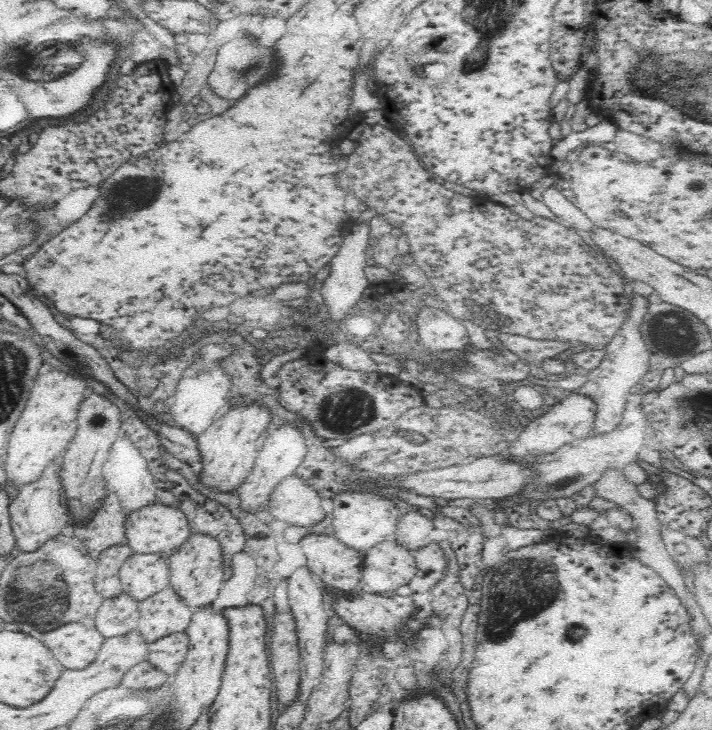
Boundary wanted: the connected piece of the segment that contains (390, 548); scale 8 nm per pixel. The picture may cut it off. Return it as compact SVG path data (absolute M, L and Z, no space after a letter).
M393 541L369 548L362 555L362 578L357 591L382 595L396 588L403 588L417 572L415 558L408 549Z

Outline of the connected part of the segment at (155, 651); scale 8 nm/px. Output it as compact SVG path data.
M186 632L174 633L148 646L146 661L154 668L173 677L180 664L185 661L189 648L189 638Z

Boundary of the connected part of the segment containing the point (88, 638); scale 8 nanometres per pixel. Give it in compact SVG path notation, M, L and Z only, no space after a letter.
M78 622L60 626L40 638L44 638L44 644L52 650L54 658L70 670L80 670L92 664L104 640L96 630Z

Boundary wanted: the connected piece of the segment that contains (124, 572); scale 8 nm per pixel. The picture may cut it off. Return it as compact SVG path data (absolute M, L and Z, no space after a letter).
M132 553L132 558L128 558L120 568L120 580L124 584L124 590L134 600L138 600L138 603L169 586L169 570L162 570L158 561L154 554L141 556Z

